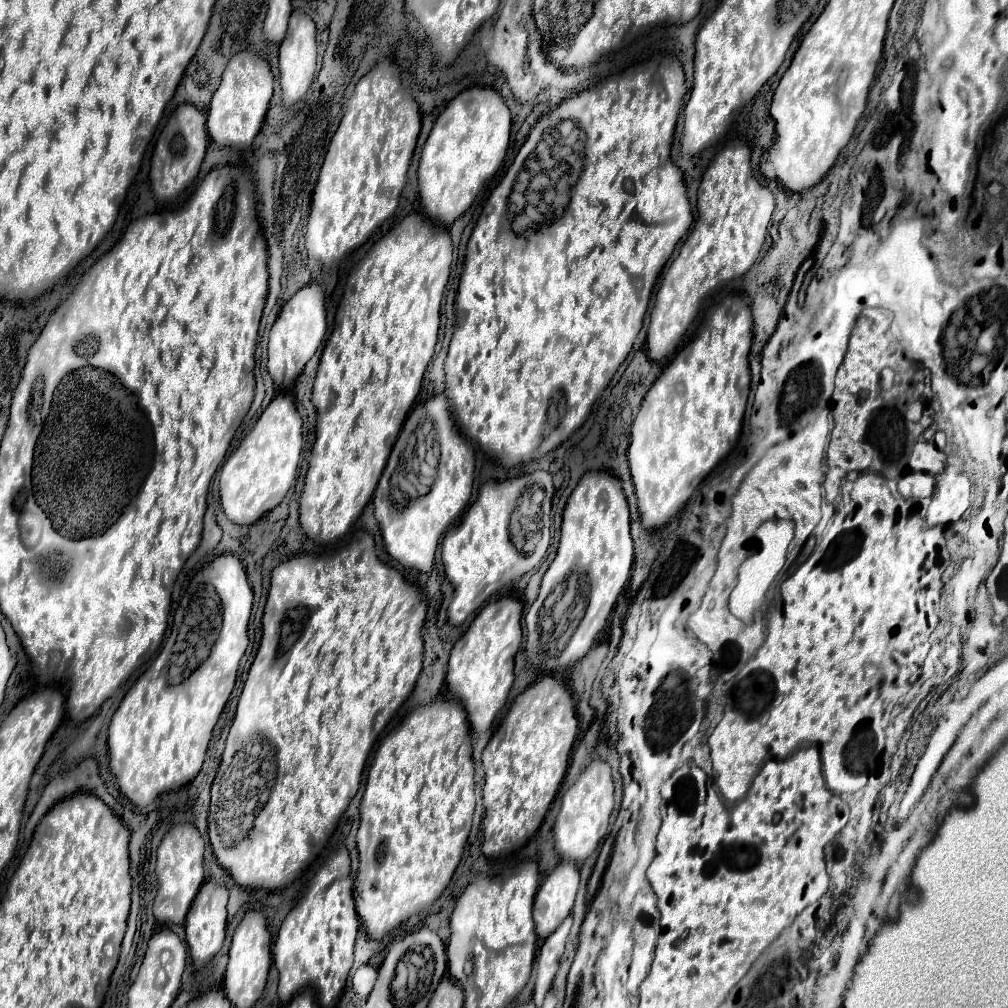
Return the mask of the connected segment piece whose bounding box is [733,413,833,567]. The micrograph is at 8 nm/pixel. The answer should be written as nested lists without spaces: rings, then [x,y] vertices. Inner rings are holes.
[[[821,413],[811,425],[795,433],[787,441],[773,445],[763,459],[753,467],[753,471],[743,479],[739,491],[735,493],[735,519],[743,521],[743,527],[759,527],[765,521],[791,519],[795,523],[795,537],[789,547],[787,567],[793,563],[803,543],[821,519],[821,493],[823,493],[823,455],[829,445],[829,433],[833,429],[833,419],[829,413]]]

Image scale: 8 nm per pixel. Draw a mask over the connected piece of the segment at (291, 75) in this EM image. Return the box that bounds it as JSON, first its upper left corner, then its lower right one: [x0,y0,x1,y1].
[279,11,317,107]

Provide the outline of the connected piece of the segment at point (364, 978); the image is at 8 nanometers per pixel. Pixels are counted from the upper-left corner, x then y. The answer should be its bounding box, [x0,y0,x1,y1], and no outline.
[353,965,377,999]

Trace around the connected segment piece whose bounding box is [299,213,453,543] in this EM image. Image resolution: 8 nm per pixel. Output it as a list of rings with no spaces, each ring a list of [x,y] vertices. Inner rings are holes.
[[[413,213],[393,227],[385,237],[381,237],[349,275],[341,305],[335,315],[335,329],[321,355],[313,387],[313,405],[317,409],[317,441],[311,451],[305,485],[299,499],[299,523],[307,539],[325,543],[345,535],[373,497],[401,425],[421,391],[425,369],[435,351],[439,309],[449,279],[451,261],[453,245],[447,229],[427,221],[423,215]]]

